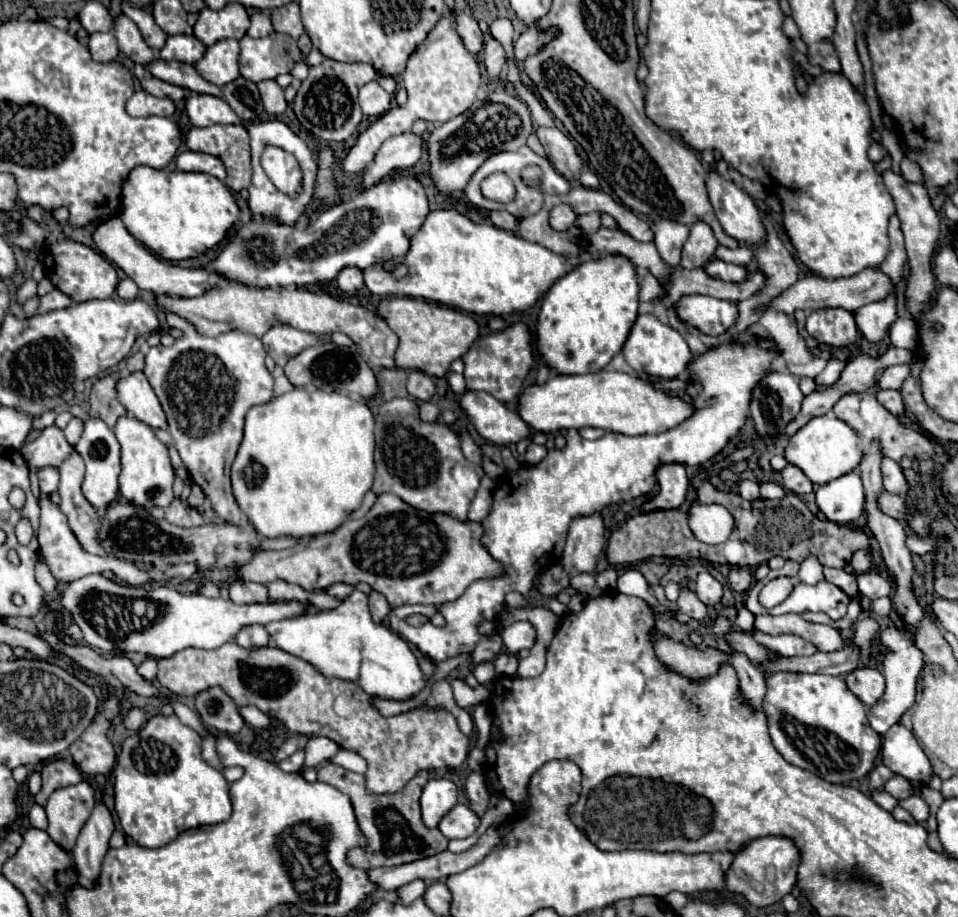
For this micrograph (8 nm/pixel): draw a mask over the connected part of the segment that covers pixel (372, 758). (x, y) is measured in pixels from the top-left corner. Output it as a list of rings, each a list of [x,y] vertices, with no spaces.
[[[231,641],[211,651],[183,649],[169,659],[159,659],[157,679],[165,689],[169,689],[171,693],[179,697],[195,697],[199,691],[219,685],[227,695],[233,695],[239,707],[253,705],[261,709],[265,715],[279,719],[295,735],[305,735],[309,739],[327,737],[335,741],[341,749],[355,751],[367,761],[365,789],[367,793],[373,793],[373,795],[401,791],[417,775],[417,771],[423,771],[423,769],[431,771],[439,767],[459,767],[465,761],[469,745],[471,745],[471,739],[459,731],[455,717],[447,709],[417,707],[407,713],[383,717],[379,709],[373,705],[373,697],[365,693],[357,683],[335,679],[335,677],[325,677],[311,663],[291,653],[285,653],[277,647],[261,647],[257,651],[245,651],[243,647],[237,647],[237,643]]]

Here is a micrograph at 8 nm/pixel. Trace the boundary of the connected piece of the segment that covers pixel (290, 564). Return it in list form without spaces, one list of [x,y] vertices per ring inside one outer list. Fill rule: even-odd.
[[[381,493],[365,517],[347,519],[335,531],[305,539],[291,549],[261,551],[237,571],[243,581],[269,583],[285,579],[301,585],[305,591],[323,591],[341,581],[351,585],[365,581],[385,595],[391,607],[415,603],[441,605],[461,597],[465,587],[477,579],[505,575],[503,563],[491,557],[481,537],[481,523],[461,523],[449,515],[429,515],[409,507],[393,493]]]

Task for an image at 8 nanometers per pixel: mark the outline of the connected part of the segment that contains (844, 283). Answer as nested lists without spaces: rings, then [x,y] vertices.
[[[863,269],[857,275],[851,277],[841,277],[841,279],[825,279],[819,275],[807,275],[793,283],[789,289],[785,289],[781,295],[773,297],[771,303],[767,305],[767,311],[779,311],[785,315],[793,315],[797,309],[803,311],[815,311],[815,309],[825,309],[825,307],[843,307],[847,311],[855,311],[871,301],[879,301],[887,297],[887,293],[893,289],[889,279],[881,275],[877,269]]]

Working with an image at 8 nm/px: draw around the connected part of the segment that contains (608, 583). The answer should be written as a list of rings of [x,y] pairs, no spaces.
[[[608,567],[602,572],[597,573],[595,579],[598,587],[602,590],[607,588],[616,588],[616,583],[618,579],[618,574],[614,567]]]

